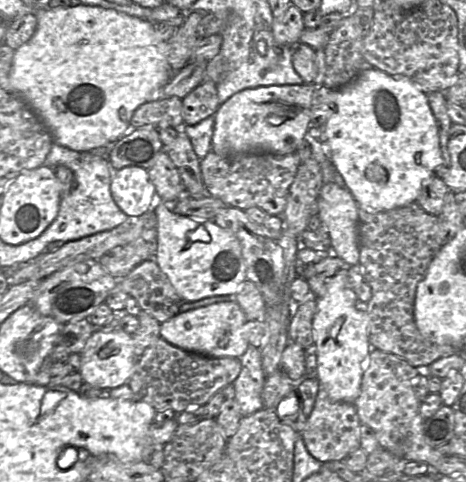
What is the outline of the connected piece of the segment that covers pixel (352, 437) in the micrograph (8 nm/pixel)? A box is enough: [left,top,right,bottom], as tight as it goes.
[301,387,360,463]

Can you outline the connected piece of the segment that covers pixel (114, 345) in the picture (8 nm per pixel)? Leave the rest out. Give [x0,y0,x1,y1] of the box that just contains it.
[80,330,139,390]

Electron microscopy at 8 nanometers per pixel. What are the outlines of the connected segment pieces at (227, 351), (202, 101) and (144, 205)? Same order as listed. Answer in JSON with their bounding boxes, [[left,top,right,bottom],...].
[[160,300,248,358],[182,80,218,125],[110,166,156,217]]

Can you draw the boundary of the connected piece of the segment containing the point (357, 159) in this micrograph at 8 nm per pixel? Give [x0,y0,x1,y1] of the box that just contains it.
[325,67,442,212]

